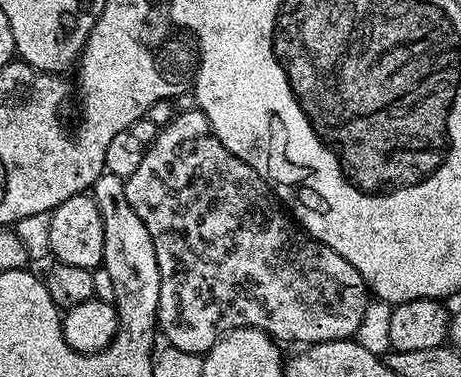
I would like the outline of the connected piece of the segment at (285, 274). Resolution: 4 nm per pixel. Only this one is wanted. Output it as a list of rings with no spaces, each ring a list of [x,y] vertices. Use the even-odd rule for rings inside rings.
[[[200,109],[179,110],[173,115],[175,118],[159,132],[154,143],[146,150],[146,155],[139,160],[131,172],[130,178],[125,179],[128,204],[140,220],[144,220],[144,228],[148,228],[148,236],[152,236],[152,248],[156,248],[156,264],[160,268],[160,304],[158,305],[157,329],[167,338],[169,345],[180,352],[205,355],[216,345],[229,330],[254,326],[269,334],[279,343],[302,342],[298,344],[313,344],[316,342],[331,342],[332,340],[353,339],[358,333],[360,324],[366,315],[368,304],[372,301],[366,288],[366,281],[340,256],[340,252],[332,252],[324,243],[318,242],[307,234],[293,217],[284,209],[274,191],[270,189],[264,178],[261,178],[251,166],[244,164],[215,136],[210,126],[208,116]]]

